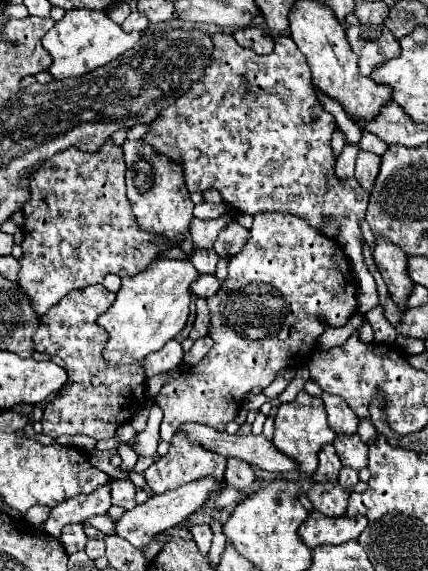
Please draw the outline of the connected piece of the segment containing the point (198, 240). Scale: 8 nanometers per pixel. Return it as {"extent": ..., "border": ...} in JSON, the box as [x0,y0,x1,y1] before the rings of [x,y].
{"extent":[191,218,231,248],"border":[[[193,218],[191,222],[191,238],[195,248],[213,248],[217,234],[231,222],[231,218],[215,218],[215,220],[199,220]]]}

